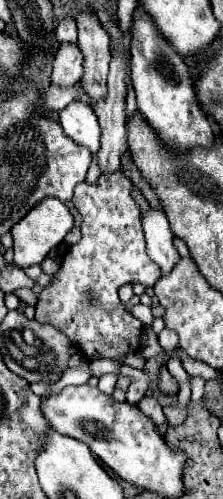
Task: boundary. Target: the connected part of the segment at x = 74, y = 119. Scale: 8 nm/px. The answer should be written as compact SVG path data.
M74 101L72 105L64 107L60 111L60 125L74 143L86 147L90 153L96 153L100 149L102 129L90 105L82 101Z

